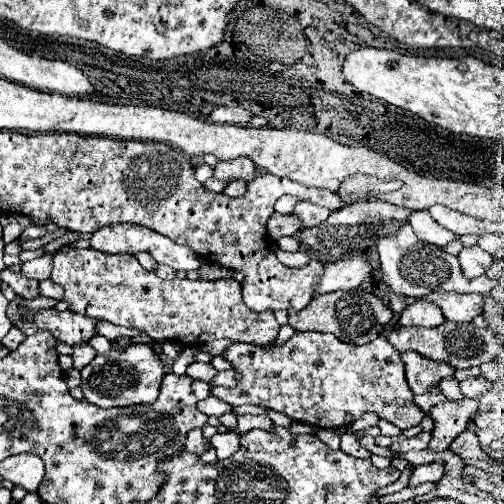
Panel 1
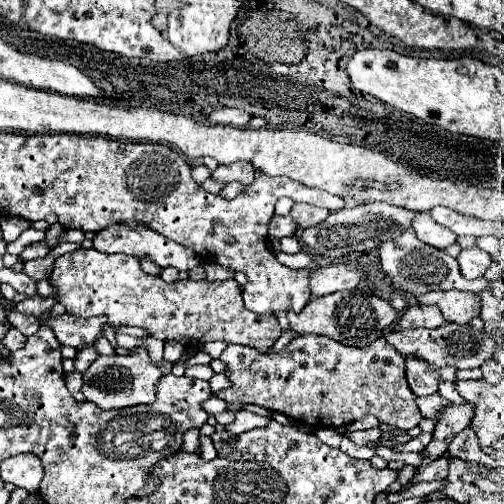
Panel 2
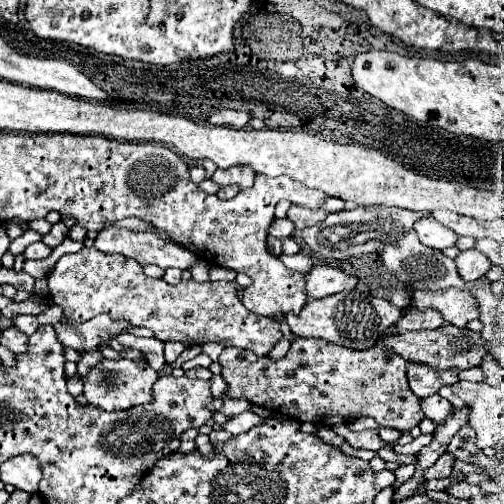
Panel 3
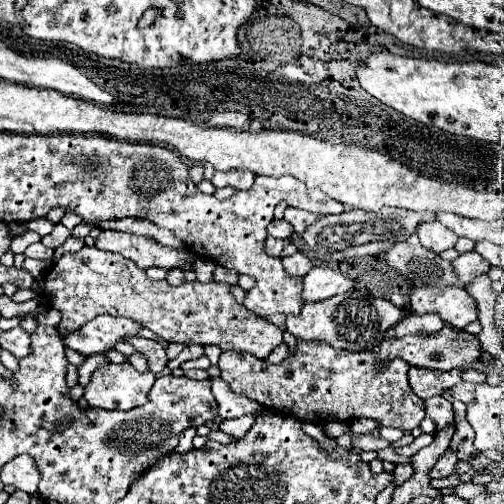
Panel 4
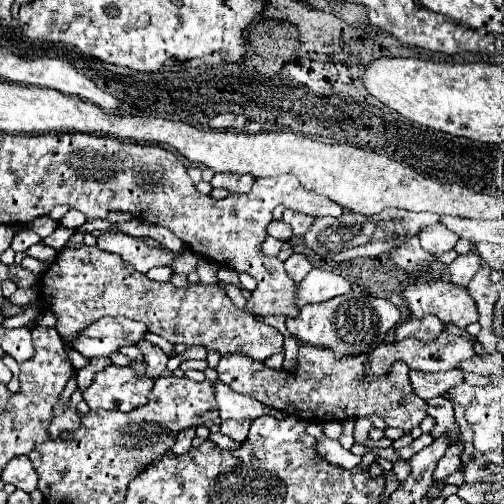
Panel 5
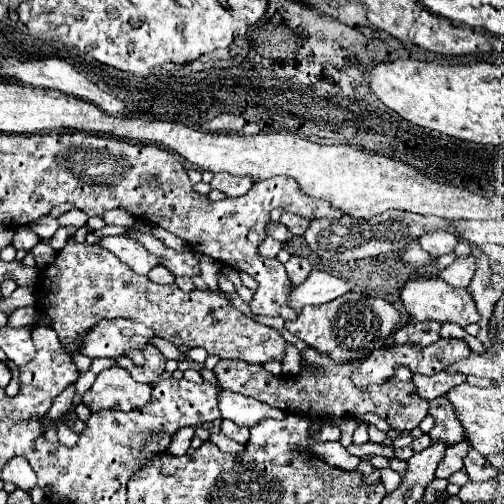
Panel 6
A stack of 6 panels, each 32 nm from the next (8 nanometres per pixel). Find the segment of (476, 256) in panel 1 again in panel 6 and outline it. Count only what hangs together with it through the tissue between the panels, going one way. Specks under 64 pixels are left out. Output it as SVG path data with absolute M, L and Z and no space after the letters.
M472 256L464 258L464 260L456 260L454 264L450 264L444 272L440 272L440 278L450 284L450 286L458 286L458 288L468 288L472 276L476 270L476 262L472 260Z

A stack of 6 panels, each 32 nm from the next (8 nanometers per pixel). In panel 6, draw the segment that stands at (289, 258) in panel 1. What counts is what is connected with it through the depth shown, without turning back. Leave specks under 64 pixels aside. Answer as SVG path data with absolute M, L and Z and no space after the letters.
M290 256L290 260L284 264L286 266L286 272L288 272L288 278L290 278L290 284L296 288L300 286L312 272L312 266L306 258L302 256Z

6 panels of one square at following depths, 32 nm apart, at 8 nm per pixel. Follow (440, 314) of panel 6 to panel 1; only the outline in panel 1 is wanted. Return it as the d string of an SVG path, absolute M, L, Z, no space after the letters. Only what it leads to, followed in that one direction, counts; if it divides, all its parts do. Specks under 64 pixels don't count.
M430 292L422 300L434 302L446 320L470 322L474 316L482 314L484 300L480 294L458 294L458 292Z

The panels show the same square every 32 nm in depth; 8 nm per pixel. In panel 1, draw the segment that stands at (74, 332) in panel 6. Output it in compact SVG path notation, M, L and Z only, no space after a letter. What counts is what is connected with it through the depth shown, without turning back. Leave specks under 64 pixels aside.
M72 248L68 252L58 252L54 254L54 268L50 280L54 284L60 284L64 288L62 300L68 302L68 310L82 314L82 316L92 316L92 318L102 318L108 320L116 326L128 326L128 328L138 328L146 332L154 340L172 340L182 346L198 346L206 344L210 340L218 338L228 338L232 342L246 342L254 346L270 346L280 330L278 320L274 318L272 312L252 312L246 308L242 302L242 288L240 282L234 278L226 280L190 280L190 278L174 278L174 280L162 280L154 272L146 272L140 262L134 256L128 254L104 254L94 248L80 250Z

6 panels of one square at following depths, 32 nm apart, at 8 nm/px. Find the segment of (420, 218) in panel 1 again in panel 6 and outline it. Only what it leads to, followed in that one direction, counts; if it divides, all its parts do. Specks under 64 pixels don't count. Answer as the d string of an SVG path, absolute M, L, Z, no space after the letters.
M442 230L424 234L424 236L420 238L420 246L422 246L422 250L428 252L432 258L450 254L450 252L456 248L456 244L458 244L458 240L456 240L452 234L442 232Z

